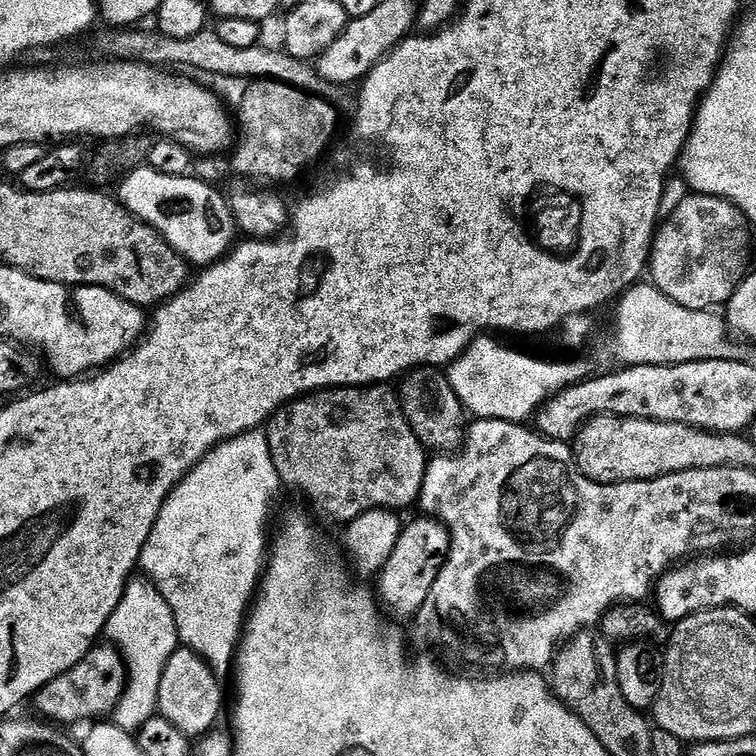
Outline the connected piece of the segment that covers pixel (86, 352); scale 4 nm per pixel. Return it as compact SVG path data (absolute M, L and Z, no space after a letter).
M26 272L23 276L12 276L12 284L16 284L24 296L4 300L4 316L8 316L8 320L20 316L20 336L32 336L32 346L42 350L49 365L60 368L64 375L61 377L72 378L103 369L135 349L145 335L145 309L105 288L89 284L74 288L43 280L36 284L36 304L32 304L32 276Z

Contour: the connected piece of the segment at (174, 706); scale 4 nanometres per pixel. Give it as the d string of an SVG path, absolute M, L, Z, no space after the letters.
M180 646L165 664L161 676L158 712L189 738L203 737L217 727L224 696L220 693L217 673L204 657L192 648Z

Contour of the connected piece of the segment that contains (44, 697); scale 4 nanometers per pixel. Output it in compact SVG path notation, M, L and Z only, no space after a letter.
M93 647L92 651L87 652L82 658L82 662L78 662L78 666L74 666L35 693L37 710L42 715L49 716L44 718L49 721L57 720L60 724L80 724L83 720L99 721L107 717L104 716L107 712L108 715L115 713L128 686L128 669L119 648L100 647Z

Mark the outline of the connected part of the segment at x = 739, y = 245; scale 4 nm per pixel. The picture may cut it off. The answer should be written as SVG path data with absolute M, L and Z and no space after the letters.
M688 194L684 201L671 209L668 221L665 219L655 233L650 249L651 283L656 285L662 294L666 294L674 302L699 312L716 310L727 305L744 277L750 271L748 265L748 251L752 248L752 232L748 217L741 208L724 200L721 196L702 196Z

